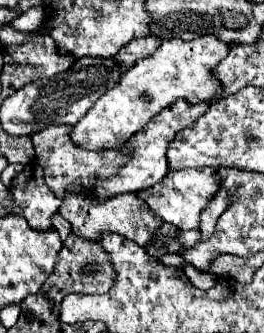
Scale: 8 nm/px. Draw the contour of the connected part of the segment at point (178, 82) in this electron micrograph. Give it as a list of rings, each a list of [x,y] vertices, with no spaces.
[[[201,36],[189,42],[179,38],[165,40],[161,48],[149,58],[137,60],[119,80],[119,84],[107,90],[87,112],[81,122],[73,126],[73,142],[87,150],[97,148],[119,148],[133,134],[137,134],[157,112],[165,106],[171,106],[177,98],[187,98],[189,102],[197,100],[215,100],[223,94],[223,84],[215,76],[217,64],[229,54],[229,44],[217,36]]]

